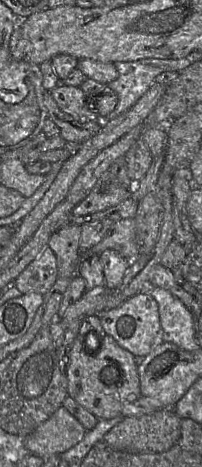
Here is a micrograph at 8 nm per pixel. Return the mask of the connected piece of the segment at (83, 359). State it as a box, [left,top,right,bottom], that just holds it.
[66,333,142,419]

